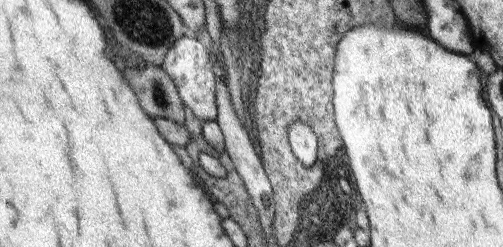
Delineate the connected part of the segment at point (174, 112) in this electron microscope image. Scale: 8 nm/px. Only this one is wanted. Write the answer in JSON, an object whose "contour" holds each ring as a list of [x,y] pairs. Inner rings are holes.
{"contour":[[[147,63],[145,68],[122,68],[122,75],[128,81],[128,85],[134,89],[134,93],[140,100],[142,109],[150,116],[170,119],[180,125],[184,125],[184,103],[179,98],[178,89],[168,77],[166,71],[160,66]]]}

